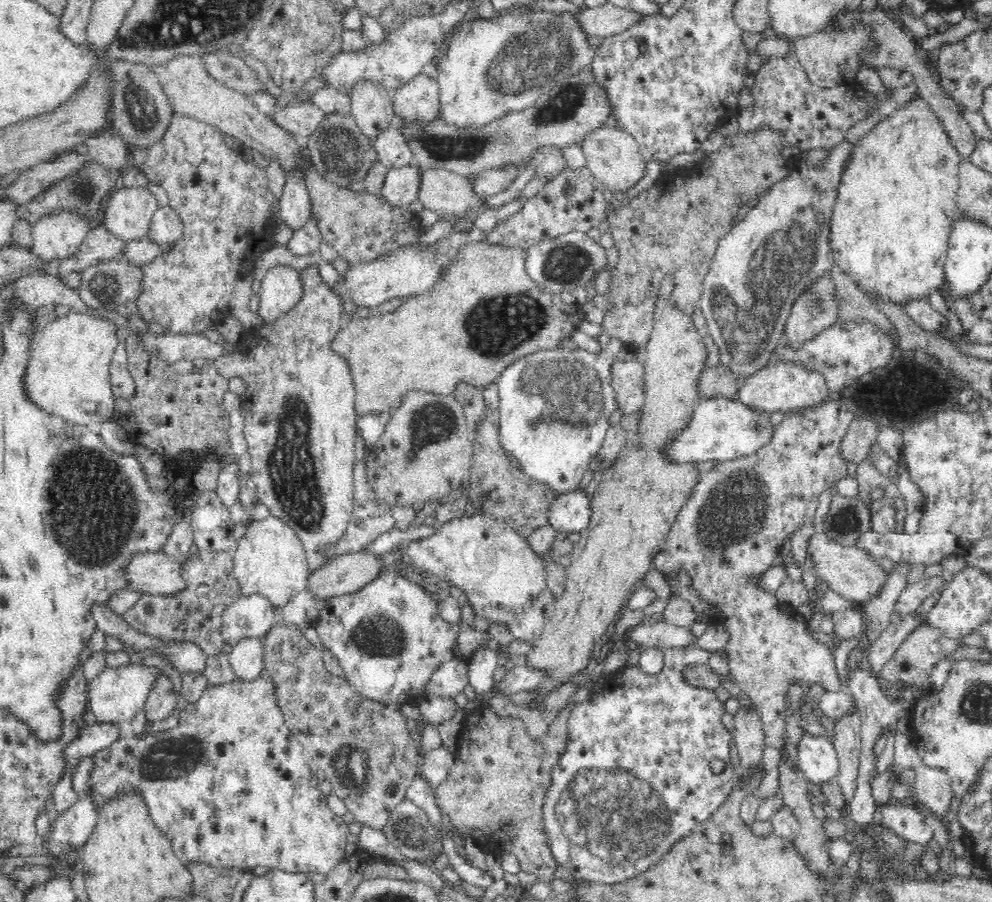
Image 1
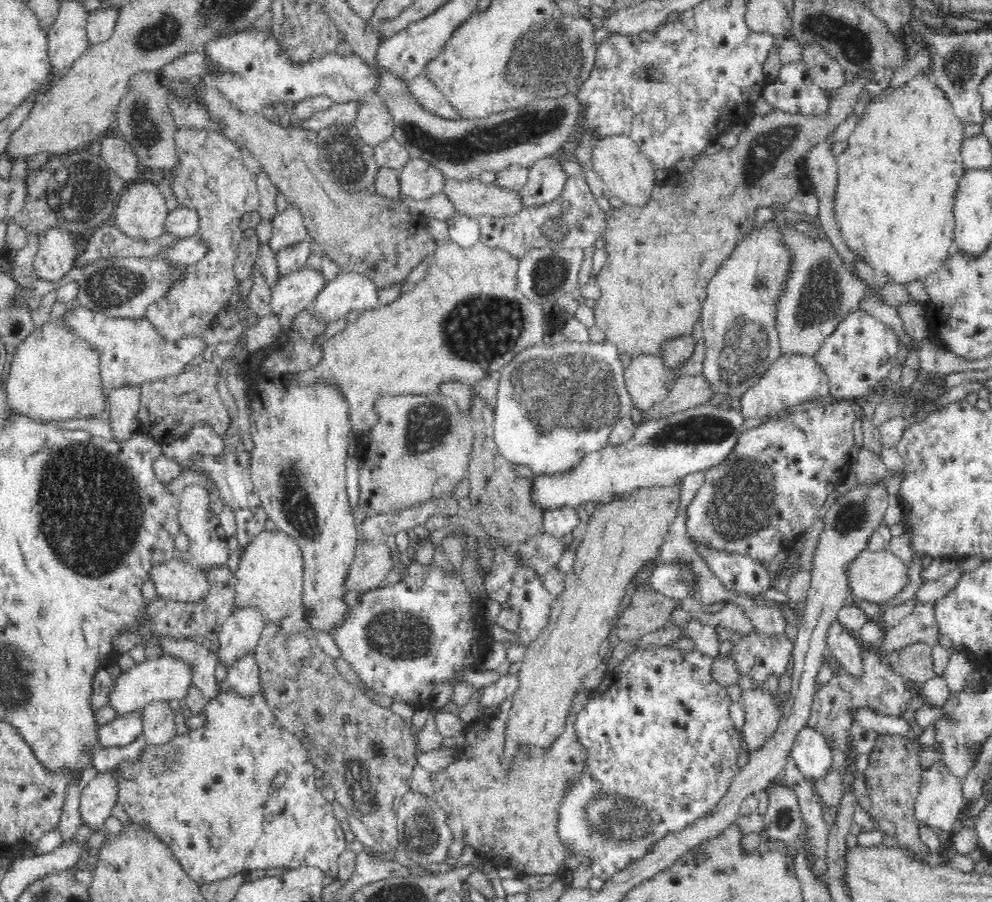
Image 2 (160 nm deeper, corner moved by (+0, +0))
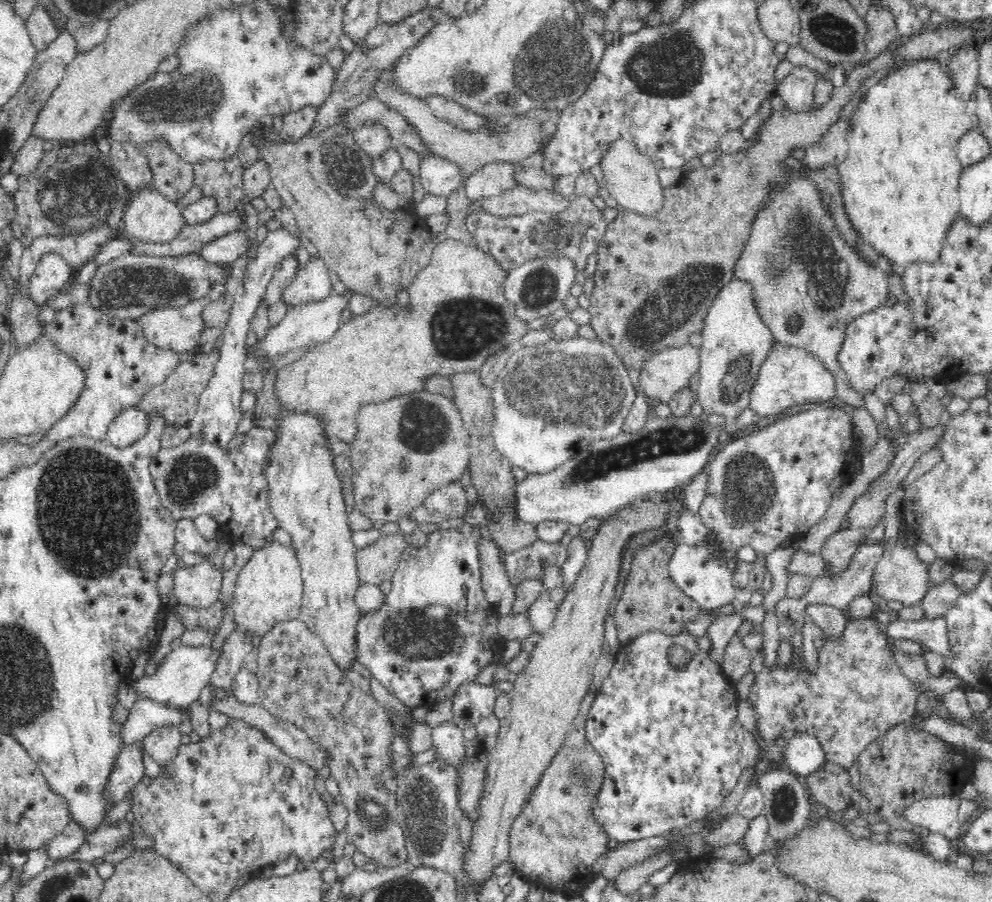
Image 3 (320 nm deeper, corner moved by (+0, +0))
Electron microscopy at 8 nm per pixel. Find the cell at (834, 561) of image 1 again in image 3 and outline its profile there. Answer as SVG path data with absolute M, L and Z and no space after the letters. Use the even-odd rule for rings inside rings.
M900 543L889 544L884 548L881 559L876 562L871 570L870 596L879 601L883 606L896 600L903 606L912 606L920 603L922 597L930 588L928 575L929 566L918 558L916 550L901 546Z

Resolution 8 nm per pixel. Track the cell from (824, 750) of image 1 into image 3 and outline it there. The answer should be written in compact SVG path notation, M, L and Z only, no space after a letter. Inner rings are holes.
M797 733L790 738L784 757L788 771L799 779L817 772L827 762L822 744L806 733Z

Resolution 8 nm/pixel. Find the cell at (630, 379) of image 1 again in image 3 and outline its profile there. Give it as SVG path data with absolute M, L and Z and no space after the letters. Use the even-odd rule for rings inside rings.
M686 344L680 345L676 348L668 348L664 351L654 353L653 356L646 357L642 362L642 365L637 367L640 372L638 374L638 390L648 402L652 400L658 400L658 402L668 402L675 392L678 392L688 382L692 382L696 379L699 372L699 350L693 345Z

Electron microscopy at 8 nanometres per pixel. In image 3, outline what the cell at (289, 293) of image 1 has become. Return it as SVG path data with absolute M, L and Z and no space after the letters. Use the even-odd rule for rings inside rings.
M318 256L299 266L294 280L282 292L281 301L290 309L324 300L333 293L333 274Z

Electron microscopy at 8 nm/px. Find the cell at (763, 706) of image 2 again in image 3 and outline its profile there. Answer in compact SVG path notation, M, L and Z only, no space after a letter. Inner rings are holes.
M876 617L864 618L864 620L850 620L847 622L846 628L844 628L844 634L842 634L842 638L840 640L833 640L831 636L825 636L822 642L819 642L818 648L818 666L816 670L806 671L804 668L798 667L794 668L794 664L798 664L800 660L802 660L802 653L798 653L797 656L793 656L791 659L792 668L778 667L773 669L768 669L764 667L762 672L756 674L754 683L751 685L749 689L748 703L750 703L750 707L756 713L756 729L758 732L756 736L758 740L764 740L766 743L770 743L770 740L774 741L776 738L780 738L780 736L785 733L806 733L814 736L821 744L824 750L824 754L826 755L827 761L832 761L833 763L838 764L838 766L844 767L847 771L854 765L854 763L859 760L859 754L864 752L866 748L874 742L874 740L878 737L884 735L888 730L892 729L894 726L898 724L908 724L914 716L915 710L914 706L916 705L917 698L919 696L919 692L915 687L915 684L906 677L897 667L895 663L895 659L891 654L890 647L890 639L886 636L883 631L883 627L879 625L876 621Z

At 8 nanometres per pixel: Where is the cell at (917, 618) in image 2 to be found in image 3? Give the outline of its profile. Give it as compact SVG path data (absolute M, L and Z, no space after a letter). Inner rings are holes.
M949 580L930 586L920 601L924 619L943 617L960 594L962 590L956 588Z

